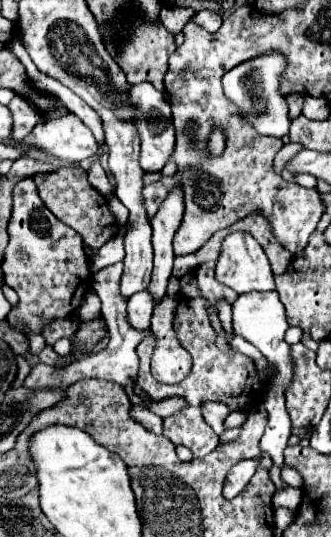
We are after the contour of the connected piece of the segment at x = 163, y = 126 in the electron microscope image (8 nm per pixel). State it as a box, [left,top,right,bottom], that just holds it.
[128,83,174,173]

